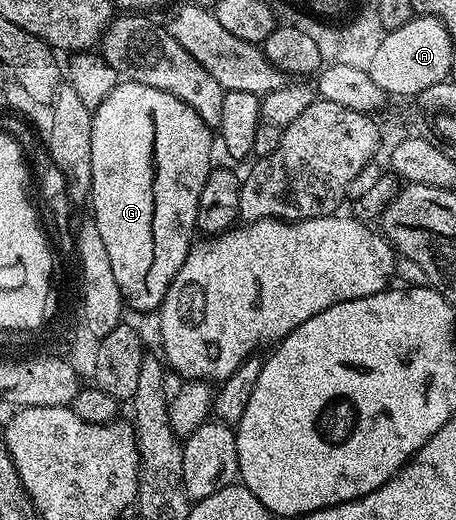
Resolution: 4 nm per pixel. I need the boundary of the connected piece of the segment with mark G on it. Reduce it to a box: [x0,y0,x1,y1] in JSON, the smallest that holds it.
[89,79,213,313]

